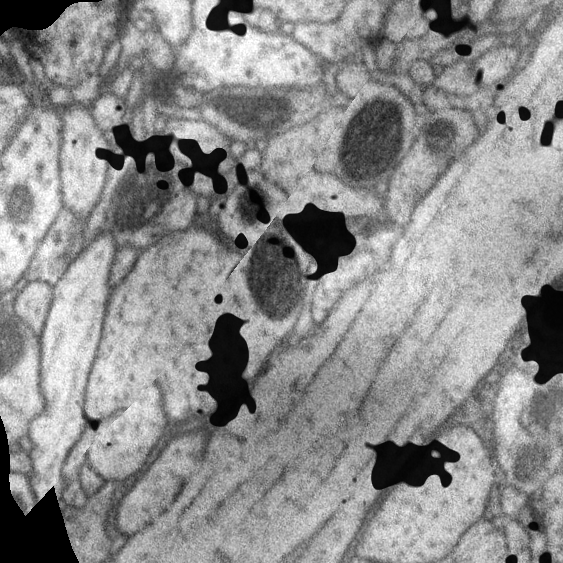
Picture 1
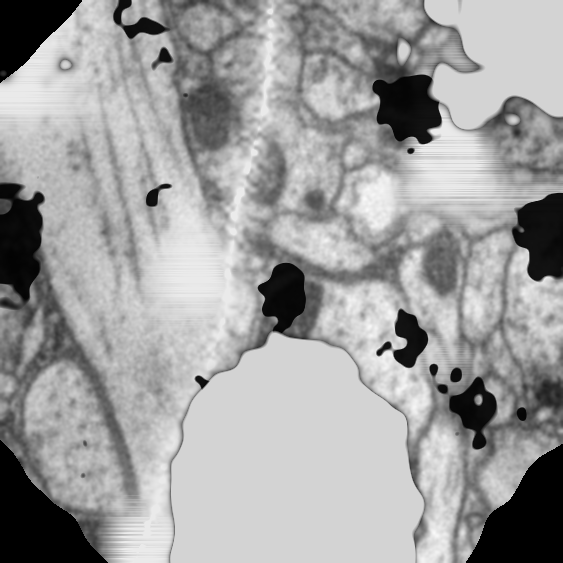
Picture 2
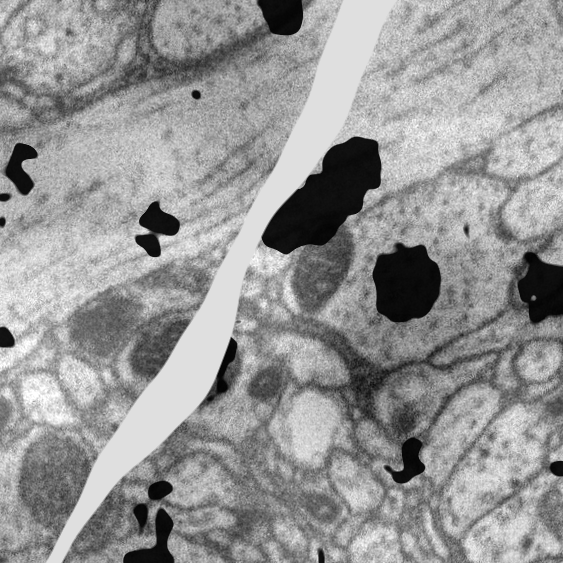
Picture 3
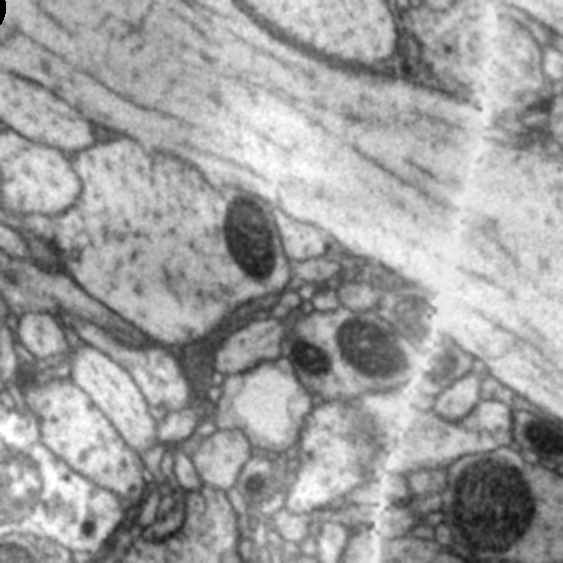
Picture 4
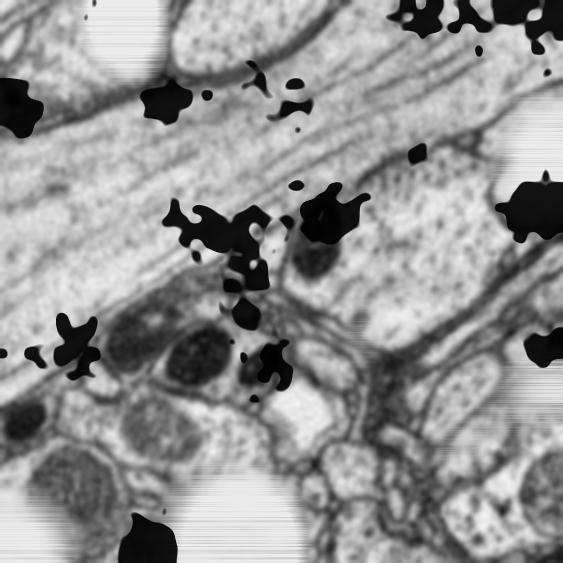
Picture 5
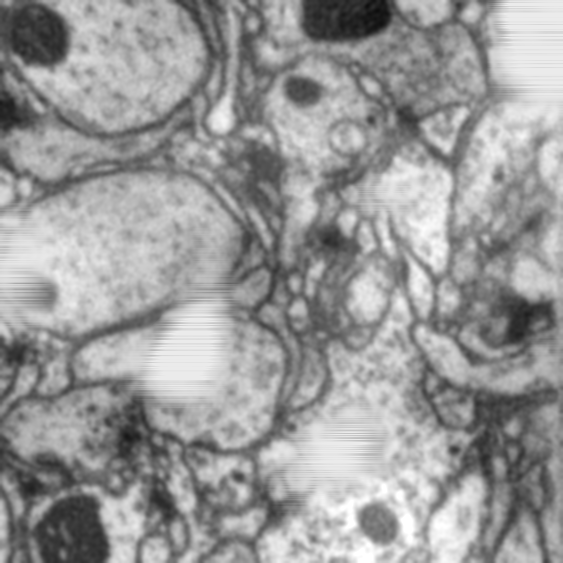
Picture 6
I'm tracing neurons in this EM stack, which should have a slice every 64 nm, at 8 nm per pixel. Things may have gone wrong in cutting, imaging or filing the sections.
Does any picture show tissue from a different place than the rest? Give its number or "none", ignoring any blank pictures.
6

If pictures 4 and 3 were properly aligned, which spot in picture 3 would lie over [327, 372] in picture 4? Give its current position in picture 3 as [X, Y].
[254, 395]

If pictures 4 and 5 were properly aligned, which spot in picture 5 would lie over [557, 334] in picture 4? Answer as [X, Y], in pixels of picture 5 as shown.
[3, 322]

